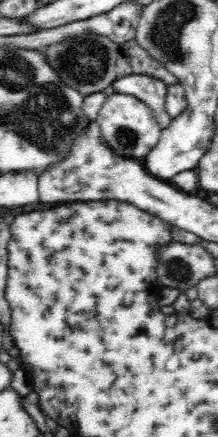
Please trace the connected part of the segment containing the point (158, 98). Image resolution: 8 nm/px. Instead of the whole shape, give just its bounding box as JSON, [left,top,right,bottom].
[112,74,173,129]

